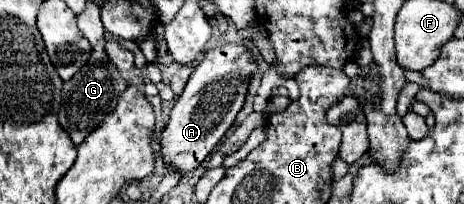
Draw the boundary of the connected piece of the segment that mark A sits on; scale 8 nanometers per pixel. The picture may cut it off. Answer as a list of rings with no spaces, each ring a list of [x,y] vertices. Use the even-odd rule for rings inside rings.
[[[226,43],[206,51],[202,63],[194,69],[182,95],[178,97],[160,135],[160,153],[170,167],[190,173],[204,161],[204,157],[220,143],[244,107],[248,83],[256,73],[256,55],[246,45]]]

